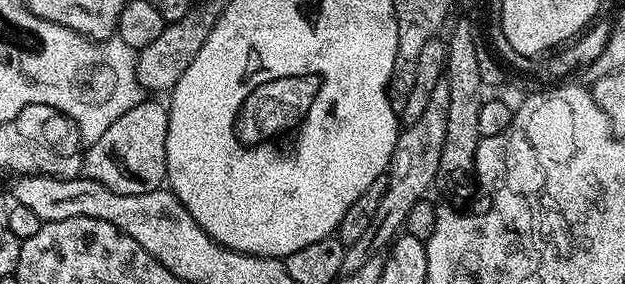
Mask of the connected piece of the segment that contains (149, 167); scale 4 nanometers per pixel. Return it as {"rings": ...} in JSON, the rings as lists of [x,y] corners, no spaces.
{"rings":[[[142,100],[130,112],[118,116],[98,140],[87,143],[84,150],[83,177],[93,178],[98,184],[116,194],[154,192],[165,185],[168,176],[166,164],[166,128],[168,108],[163,101]]]}

